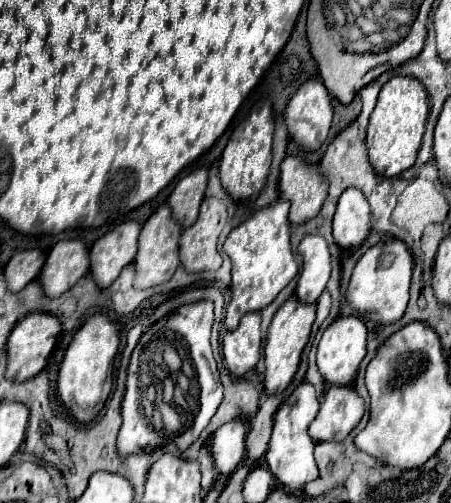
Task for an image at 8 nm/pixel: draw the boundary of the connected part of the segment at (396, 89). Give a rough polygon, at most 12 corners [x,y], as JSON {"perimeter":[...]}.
{"perimeter":[[412,76],[382,86],[366,136],[376,174],[414,166],[428,94]]}

